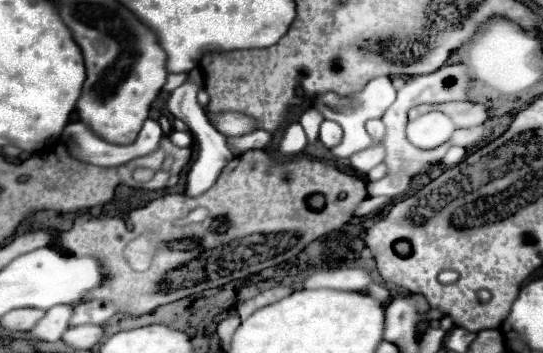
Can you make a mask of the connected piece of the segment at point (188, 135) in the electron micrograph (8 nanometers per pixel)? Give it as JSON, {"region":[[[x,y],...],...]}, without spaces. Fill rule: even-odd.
{"region":[[[171,131],[169,139],[177,145],[177,147],[193,147],[195,137],[191,131]]]}

